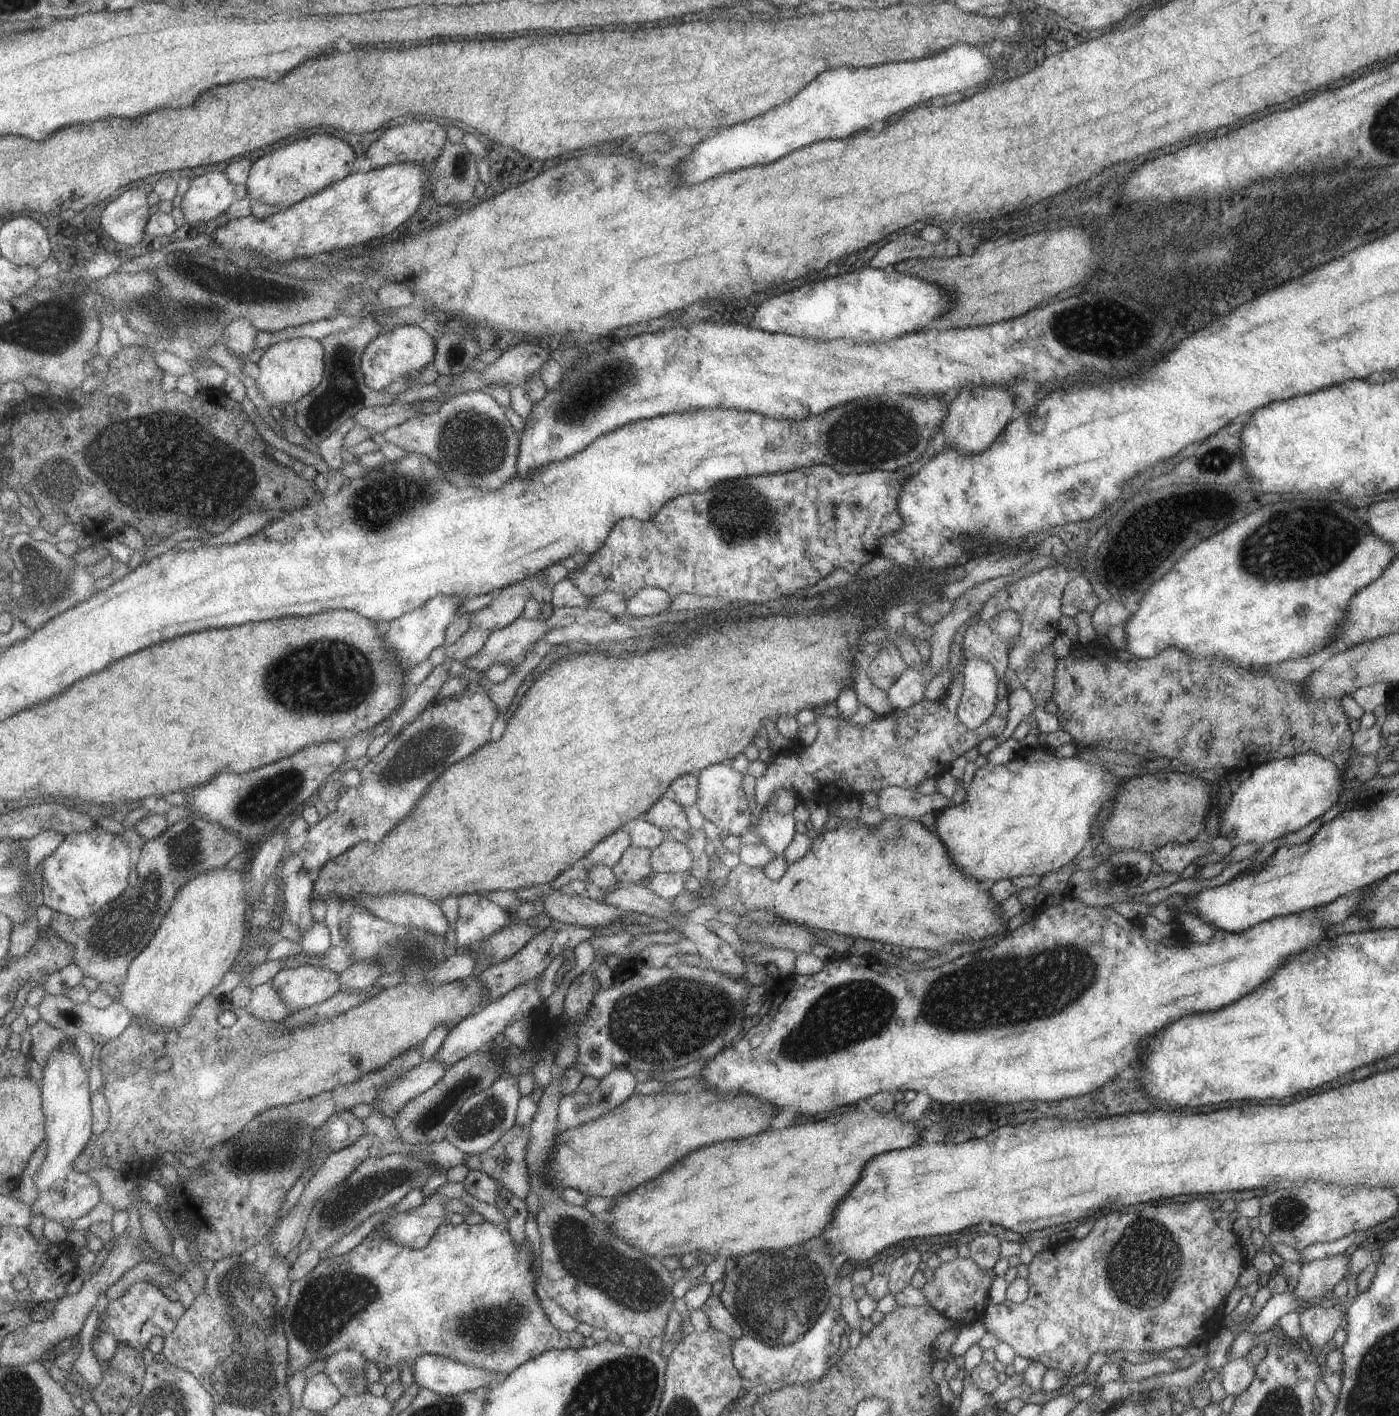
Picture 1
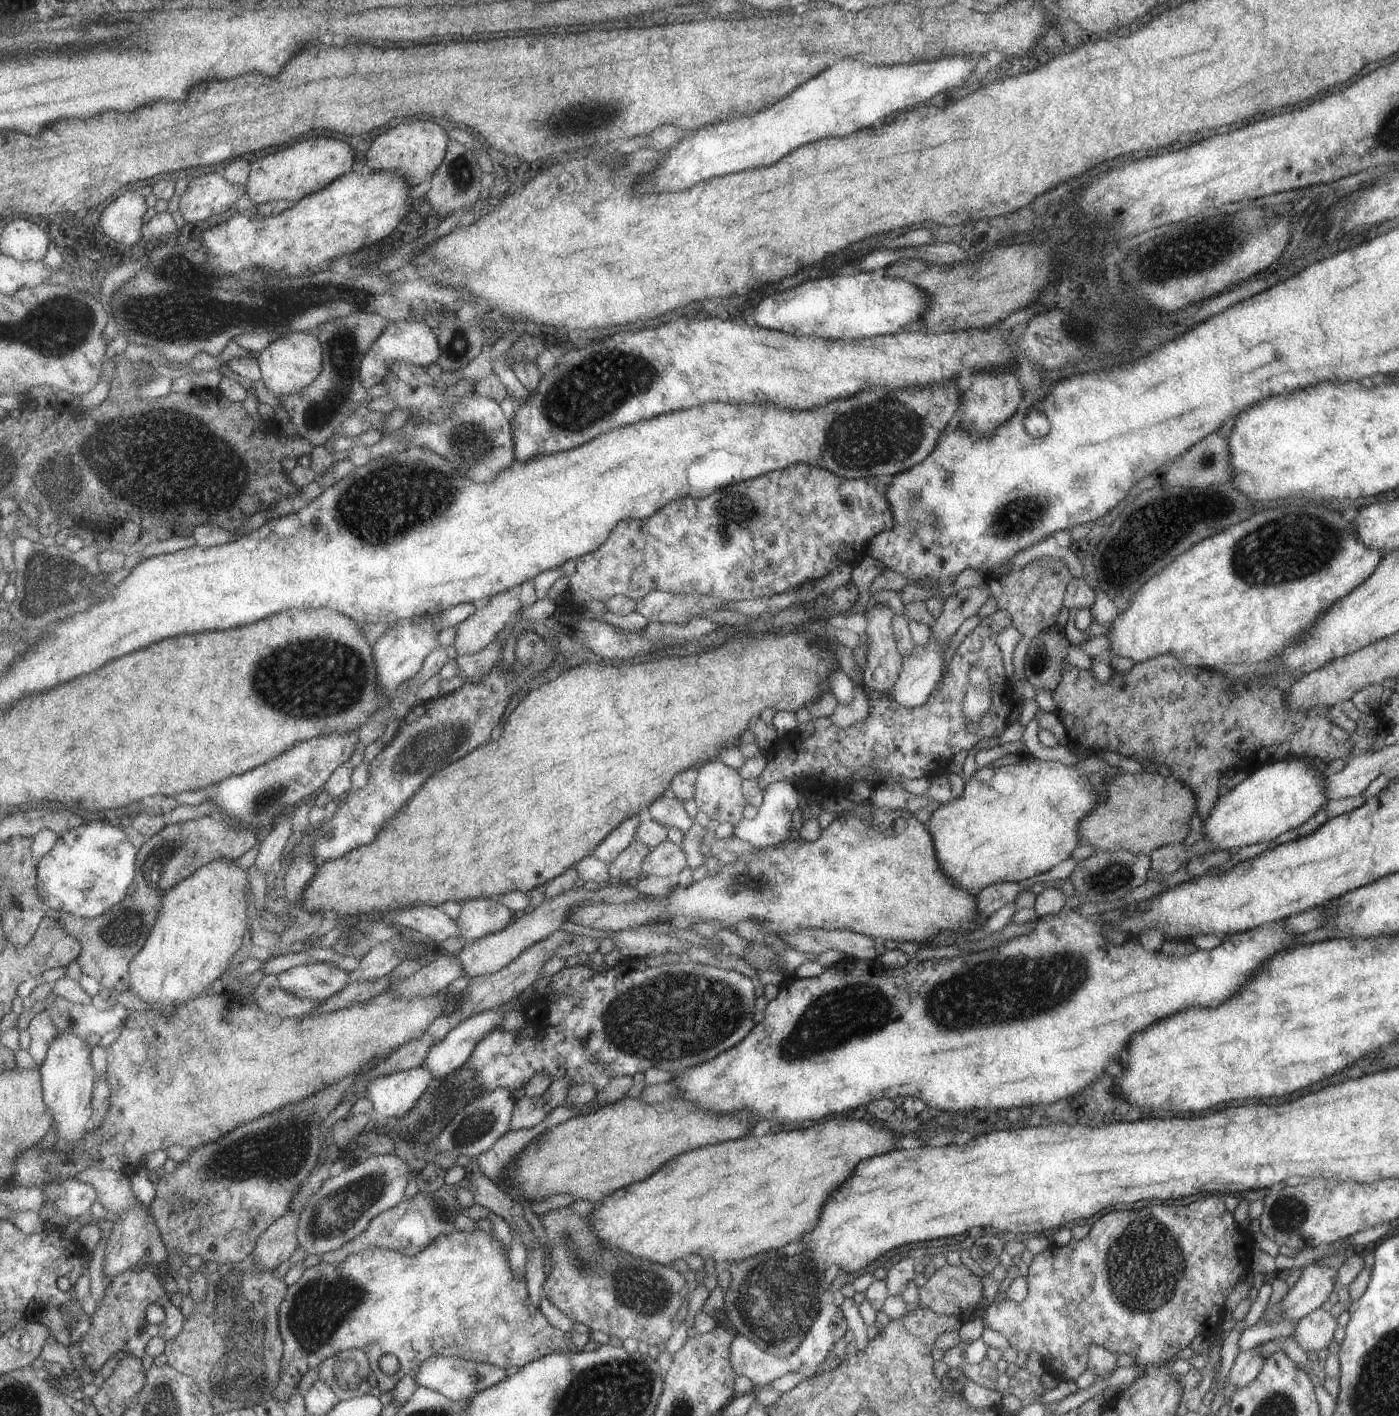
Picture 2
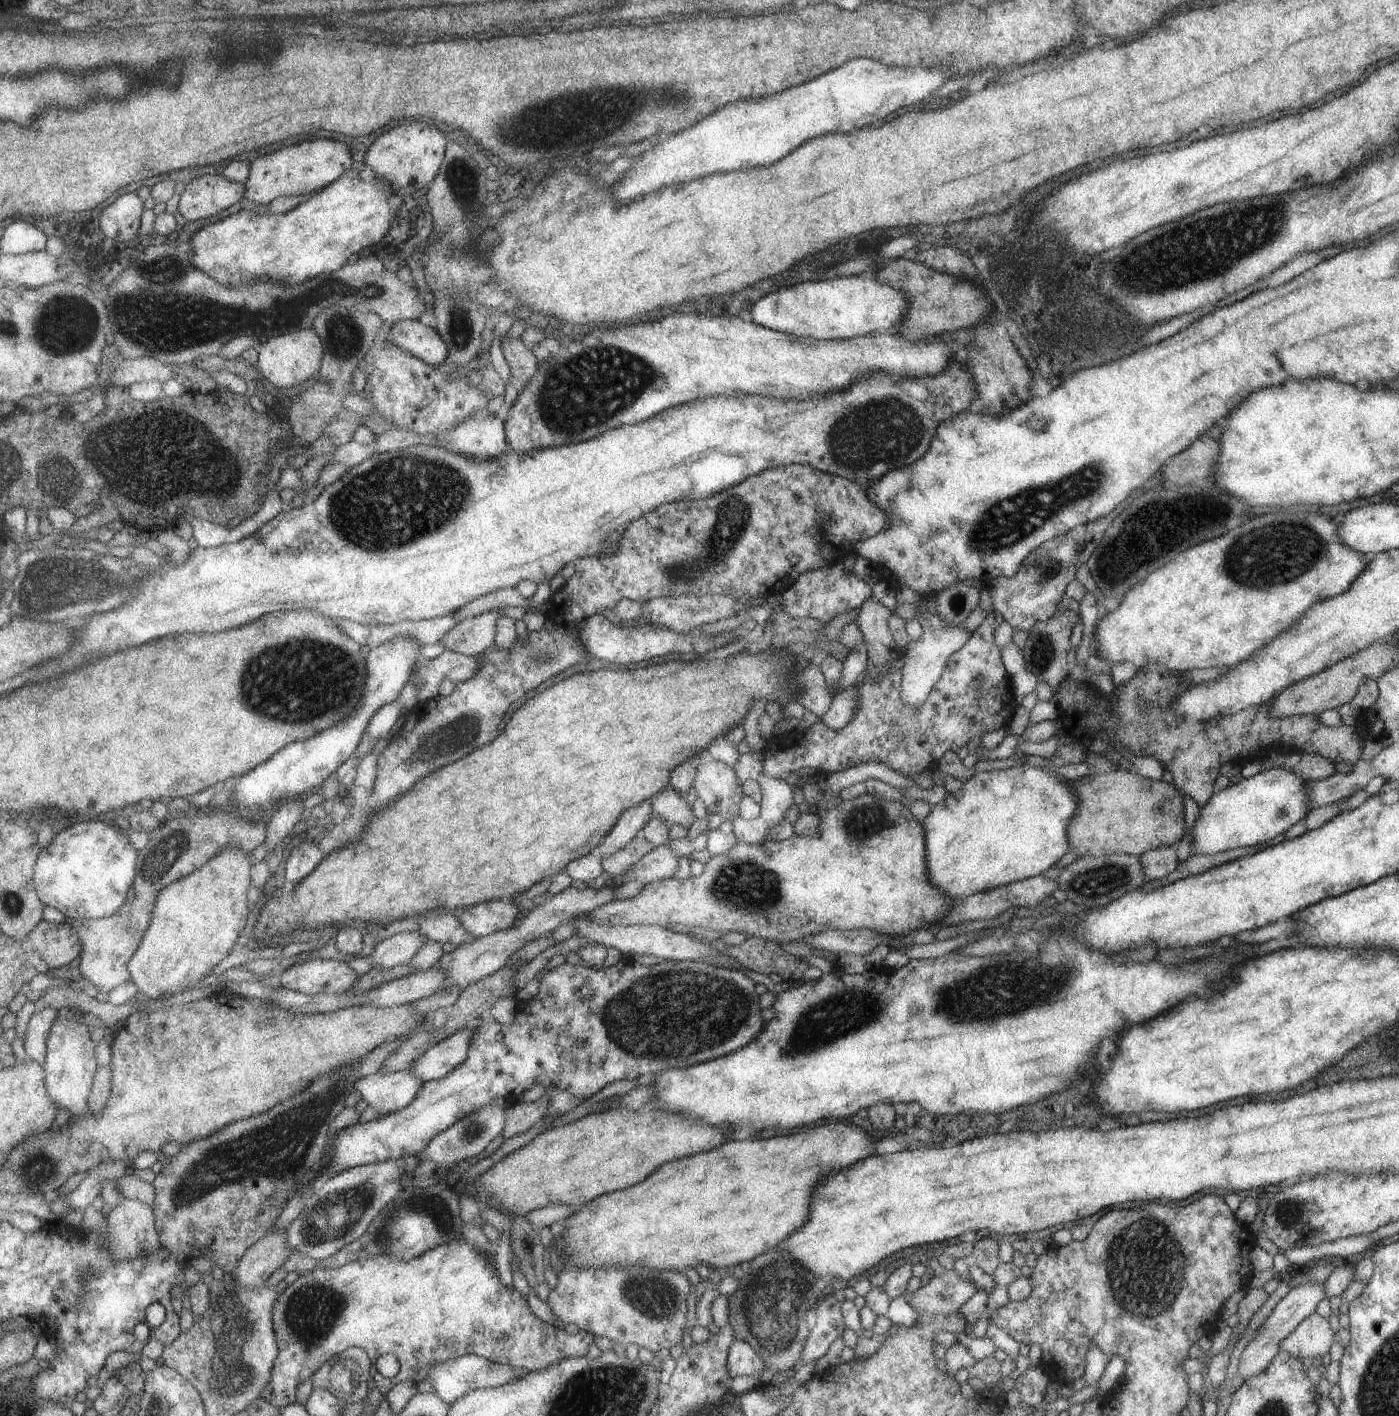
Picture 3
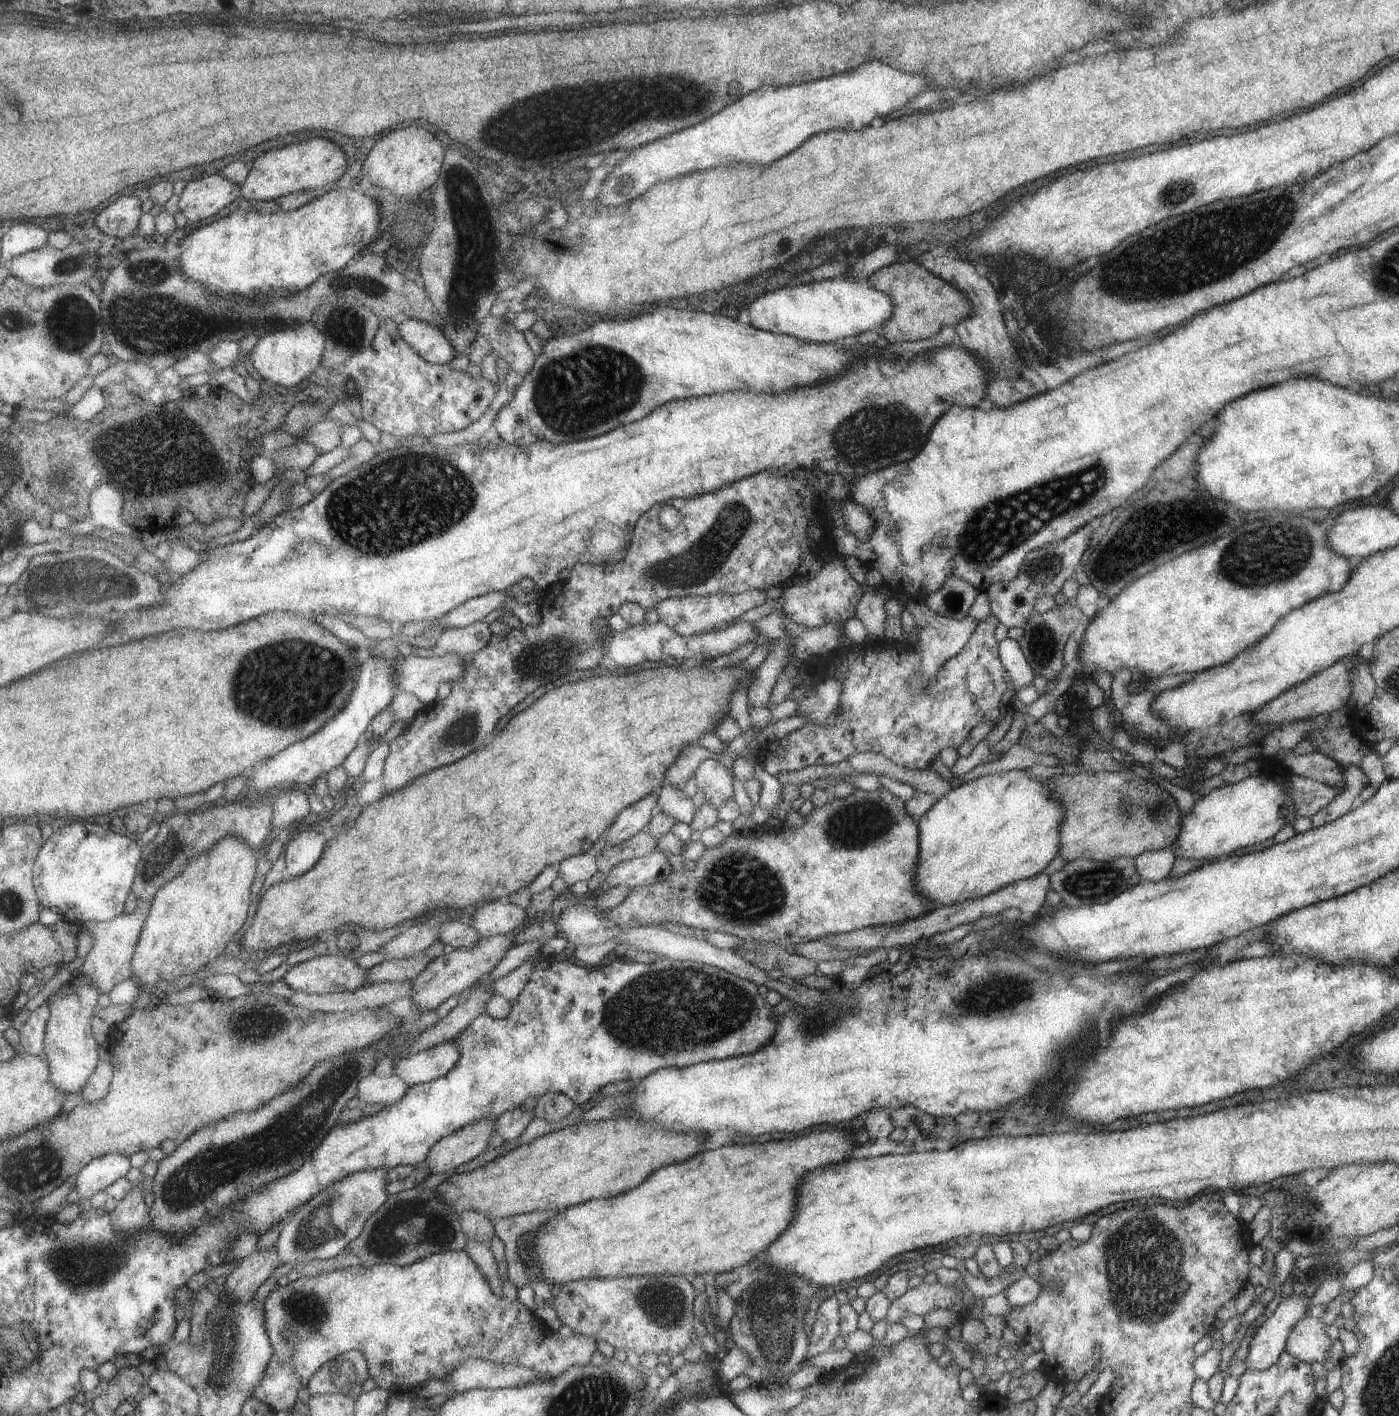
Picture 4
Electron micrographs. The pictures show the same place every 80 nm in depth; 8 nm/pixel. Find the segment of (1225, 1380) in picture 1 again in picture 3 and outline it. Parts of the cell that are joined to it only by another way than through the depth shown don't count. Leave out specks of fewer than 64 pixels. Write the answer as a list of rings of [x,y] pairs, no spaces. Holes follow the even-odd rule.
[[[1302,1282],[1298,1287],[1292,1288],[1274,1306],[1266,1320],[1261,1324],[1256,1335],[1246,1344],[1241,1352],[1237,1374],[1245,1380],[1248,1376],[1260,1373],[1279,1352],[1280,1342],[1303,1320],[1314,1312],[1315,1305],[1324,1297],[1324,1284],[1308,1284]]]

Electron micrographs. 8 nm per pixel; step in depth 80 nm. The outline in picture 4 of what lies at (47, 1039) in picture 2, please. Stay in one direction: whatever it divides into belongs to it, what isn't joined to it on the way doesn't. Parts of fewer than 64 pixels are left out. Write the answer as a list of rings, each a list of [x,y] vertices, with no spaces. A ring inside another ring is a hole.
[[[47,1003],[30,1013],[29,1018],[19,1030],[21,1050],[35,1056],[45,1054],[49,1017],[50,1006]]]

